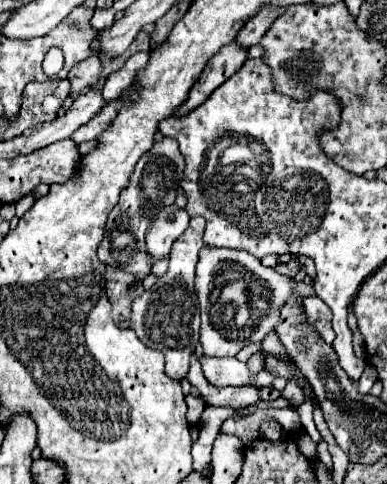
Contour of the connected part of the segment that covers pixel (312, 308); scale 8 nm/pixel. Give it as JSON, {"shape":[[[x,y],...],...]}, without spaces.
{"shape":[[[305,297],[303,307],[307,311],[309,323],[315,325],[315,329],[321,333],[325,343],[331,343],[335,339],[333,327],[331,327],[331,313],[329,307],[319,299],[319,297]]]}

